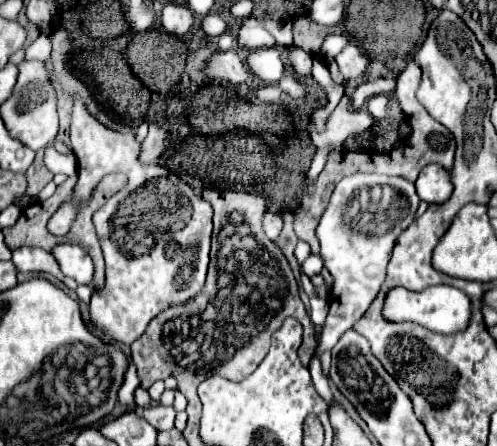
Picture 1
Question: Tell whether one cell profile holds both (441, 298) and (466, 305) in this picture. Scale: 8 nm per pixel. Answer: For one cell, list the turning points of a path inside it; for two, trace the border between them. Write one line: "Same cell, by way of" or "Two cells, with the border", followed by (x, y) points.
Same cell, by way of (454, 304)

